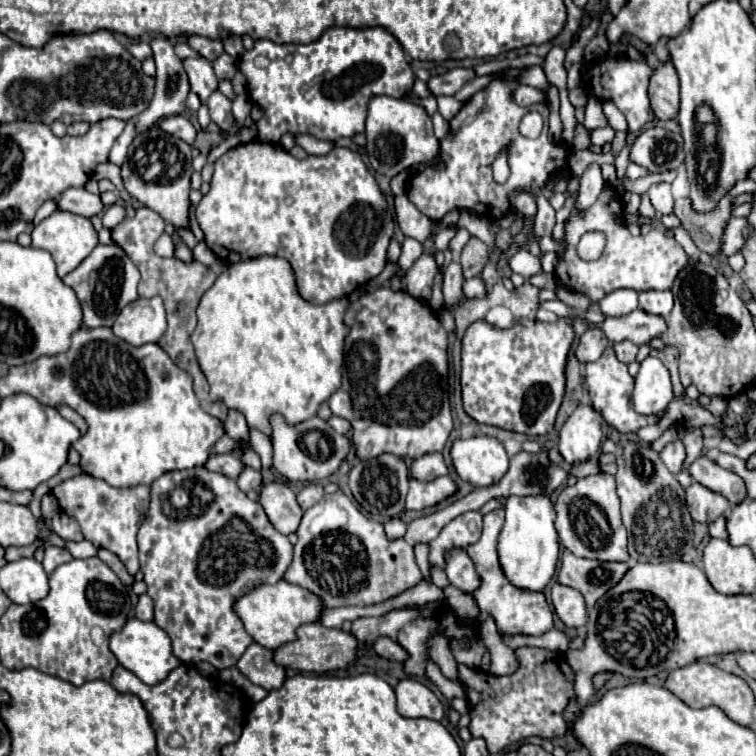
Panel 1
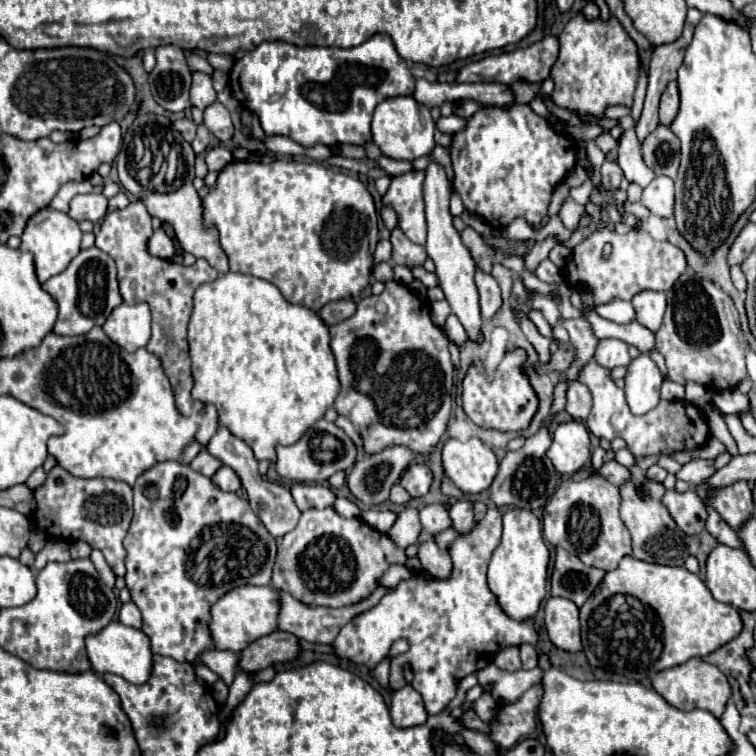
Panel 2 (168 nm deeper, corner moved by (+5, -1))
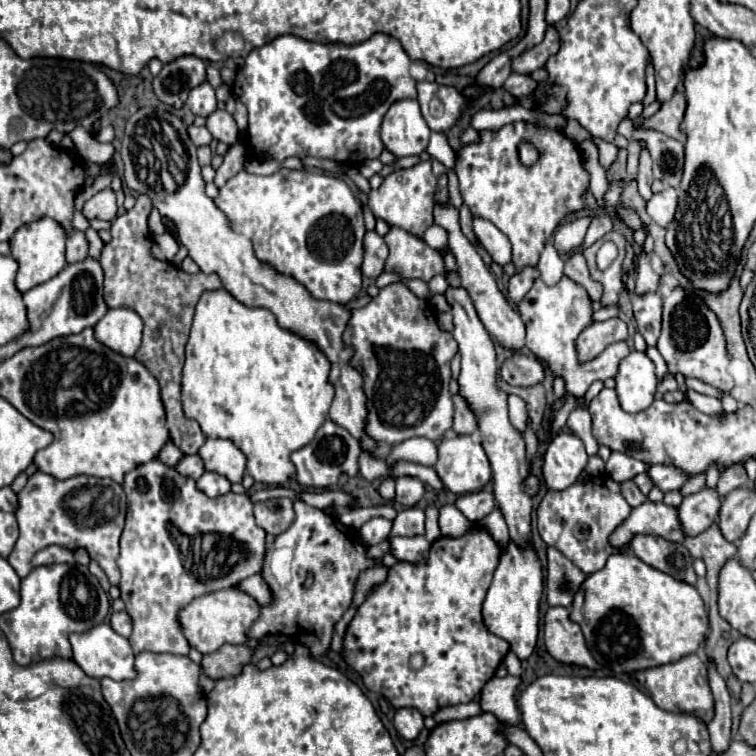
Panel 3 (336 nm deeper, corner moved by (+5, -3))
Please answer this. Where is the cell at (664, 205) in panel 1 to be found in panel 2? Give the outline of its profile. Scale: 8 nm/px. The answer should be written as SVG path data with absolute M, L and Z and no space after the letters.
M657 177L645 189L641 203L657 217L673 217L673 179Z

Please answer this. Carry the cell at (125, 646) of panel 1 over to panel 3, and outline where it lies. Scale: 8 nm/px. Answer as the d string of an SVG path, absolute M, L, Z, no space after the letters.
M101 623L85 633L75 633L71 635L71 645L73 645L73 659L75 663L91 677L103 679L111 677L115 681L123 679L135 679L137 669L135 669L135 653L129 645L129 639L115 633L109 623Z

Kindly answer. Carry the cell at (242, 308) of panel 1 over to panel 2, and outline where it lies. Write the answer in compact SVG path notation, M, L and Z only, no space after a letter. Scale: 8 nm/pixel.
M229 271L225 275L219 275L213 283L203 283L195 291L195 307L193 307L193 313L189 319L189 337L187 339L189 339L189 355L191 355L191 371L193 371L193 391L191 391L193 399L215 405L217 413L219 413L219 425L227 427L235 437L243 439L253 449L257 461L265 459L269 463L275 463L275 445L293 445L295 441L299 441L299 437L303 437L303 433L325 415L327 407L333 405L333 401L339 393L335 359L333 359L333 353L329 347L329 327L319 319L319 315L315 311L311 311L303 305L287 303L275 285L271 285L269 281L263 281L259 277Z

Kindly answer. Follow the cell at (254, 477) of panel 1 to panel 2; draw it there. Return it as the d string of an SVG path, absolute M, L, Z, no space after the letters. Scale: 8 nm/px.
M221 467L221 469L211 477L211 481L213 481L221 491L239 491L239 489L241 489L239 477L235 475L233 469L227 469L227 467Z

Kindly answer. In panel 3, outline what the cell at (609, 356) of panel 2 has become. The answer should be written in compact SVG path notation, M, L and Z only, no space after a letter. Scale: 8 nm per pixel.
M563 277L557 285L549 287L541 279L535 279L531 291L521 299L519 303L521 319L527 327L527 341L525 345L533 351L535 357L539 357L545 365L551 367L553 375L561 375L565 379L565 387L571 395L581 397L589 389L589 385L597 379L605 381L609 377L615 377L619 371L621 359L629 355L629 347L625 341L611 343L601 355L597 355L593 361L579 365L577 353L575 353L575 339L579 333L593 322L591 301L587 291L571 281L569 277Z

